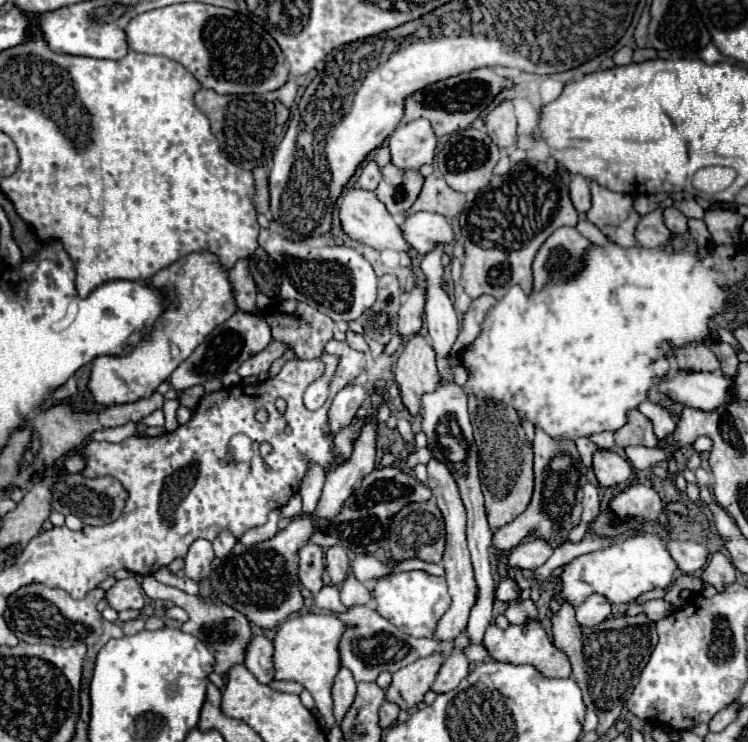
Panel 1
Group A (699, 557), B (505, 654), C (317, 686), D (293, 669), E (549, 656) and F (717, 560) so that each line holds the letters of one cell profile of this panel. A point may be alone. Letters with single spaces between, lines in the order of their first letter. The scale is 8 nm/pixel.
A
B E
C D
F

